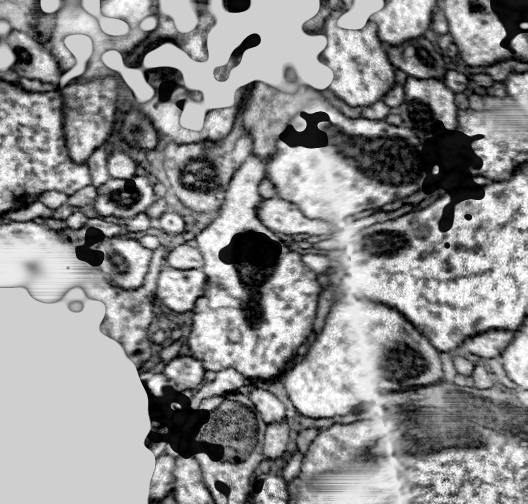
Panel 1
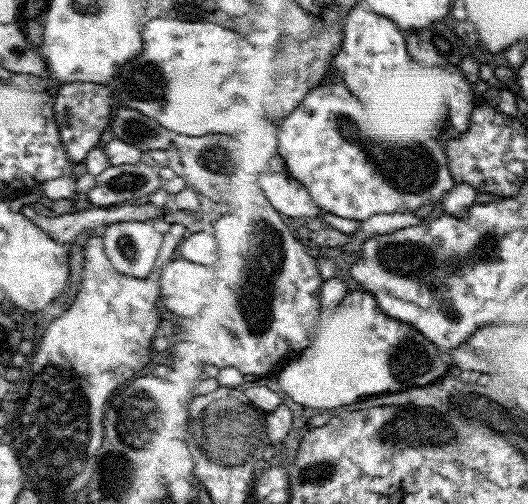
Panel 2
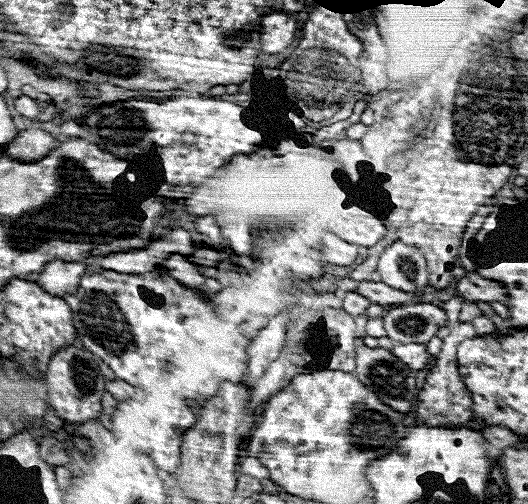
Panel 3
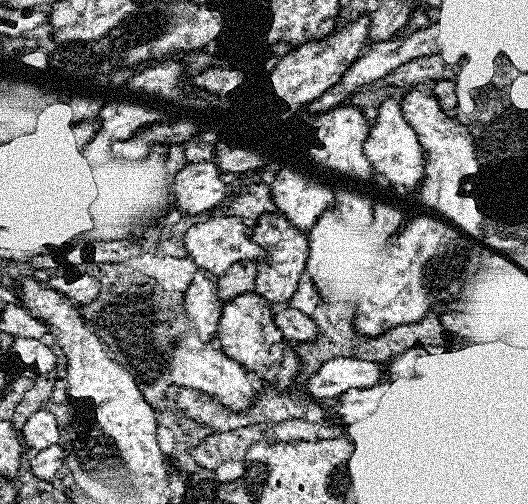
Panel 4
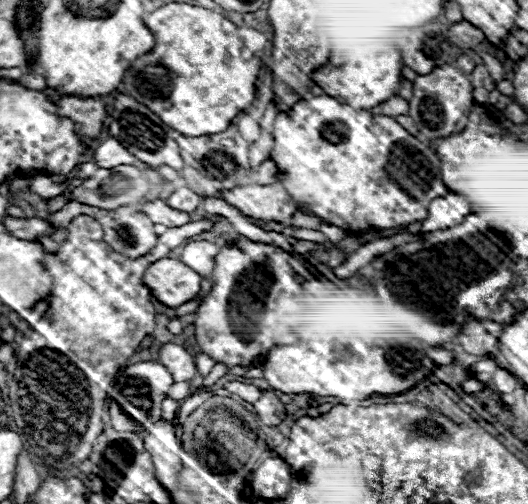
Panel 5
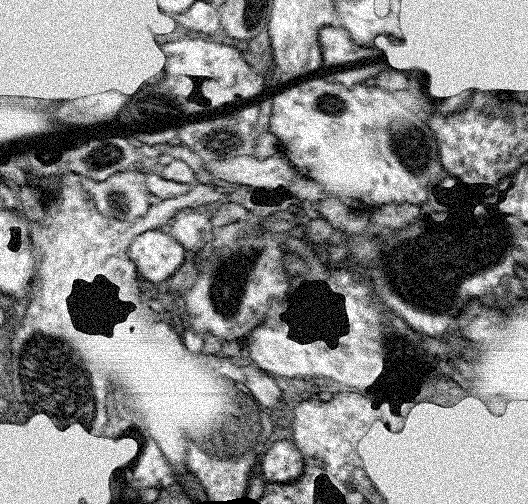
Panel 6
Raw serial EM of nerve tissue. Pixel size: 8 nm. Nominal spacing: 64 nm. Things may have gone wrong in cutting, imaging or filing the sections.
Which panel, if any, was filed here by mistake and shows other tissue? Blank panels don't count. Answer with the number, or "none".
4

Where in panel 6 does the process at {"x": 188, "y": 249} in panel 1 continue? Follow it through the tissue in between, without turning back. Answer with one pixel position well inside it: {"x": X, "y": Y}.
{"x": 194, "y": 231}

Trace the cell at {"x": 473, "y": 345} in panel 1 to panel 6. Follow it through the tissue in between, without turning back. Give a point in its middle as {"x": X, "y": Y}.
{"x": 480, "y": 323}

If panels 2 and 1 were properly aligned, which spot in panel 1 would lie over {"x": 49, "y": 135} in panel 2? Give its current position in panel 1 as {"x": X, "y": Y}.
{"x": 54, "y": 143}

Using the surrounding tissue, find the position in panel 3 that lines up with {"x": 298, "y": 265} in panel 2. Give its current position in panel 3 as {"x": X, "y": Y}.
{"x": 234, "y": 230}

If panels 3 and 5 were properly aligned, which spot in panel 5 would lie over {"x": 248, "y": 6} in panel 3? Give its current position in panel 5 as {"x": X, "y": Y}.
{"x": 301, "y": 503}

